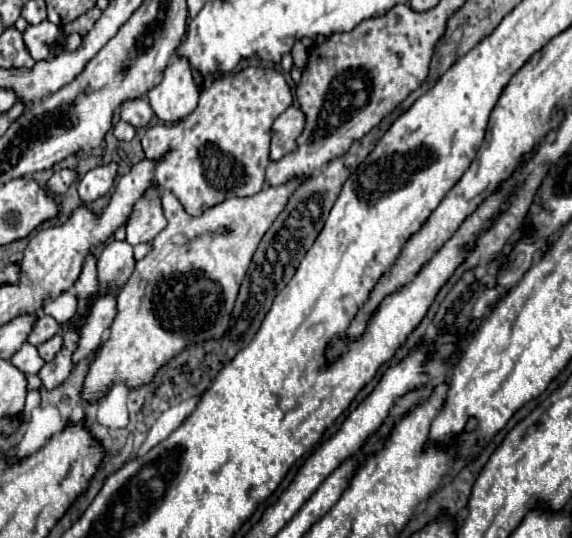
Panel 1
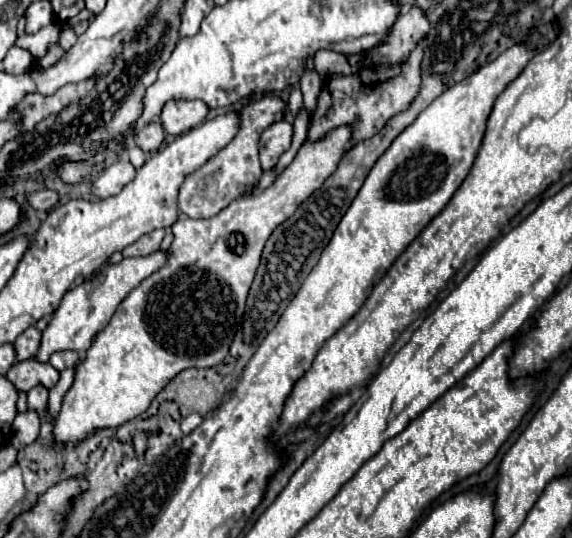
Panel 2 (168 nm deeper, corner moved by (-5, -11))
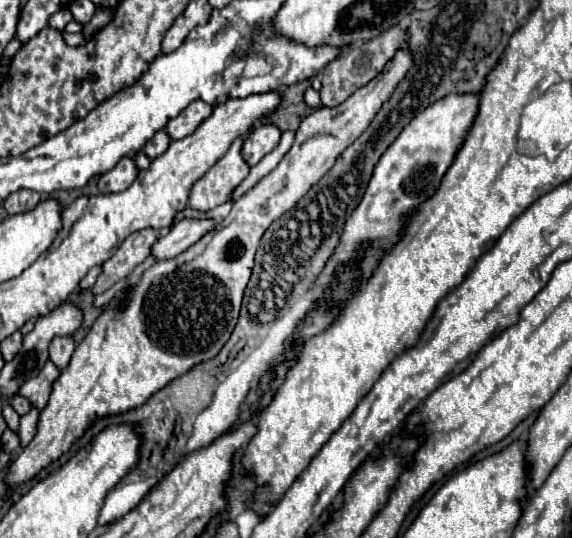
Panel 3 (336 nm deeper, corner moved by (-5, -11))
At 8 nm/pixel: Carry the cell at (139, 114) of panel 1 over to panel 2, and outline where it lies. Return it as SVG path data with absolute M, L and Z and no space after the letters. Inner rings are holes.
M151 121L147 127L143 127L135 135L135 143L145 151L145 153L155 153L165 139L165 131L161 121Z

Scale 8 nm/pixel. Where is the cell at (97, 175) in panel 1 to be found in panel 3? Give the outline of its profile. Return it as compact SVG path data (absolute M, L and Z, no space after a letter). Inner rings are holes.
M123 157L111 171L107 171L99 177L97 187L99 187L101 193L125 191L135 181L137 173L139 173L139 169L137 169L135 161L129 159L129 157Z

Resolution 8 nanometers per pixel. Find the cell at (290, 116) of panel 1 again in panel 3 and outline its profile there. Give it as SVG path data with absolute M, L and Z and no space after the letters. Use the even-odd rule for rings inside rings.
M259 125L255 127L245 143L243 143L243 157L249 165L257 165L263 155L271 153L281 141L281 129L275 125Z

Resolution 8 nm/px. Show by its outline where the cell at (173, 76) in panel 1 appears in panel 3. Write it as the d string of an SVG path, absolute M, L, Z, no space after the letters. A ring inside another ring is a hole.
M197 99L187 109L183 109L177 117L169 119L165 125L165 131L169 133L171 139L183 139L183 137L191 135L197 129L197 125L203 119L207 119L211 113L213 113L213 107L209 103Z

